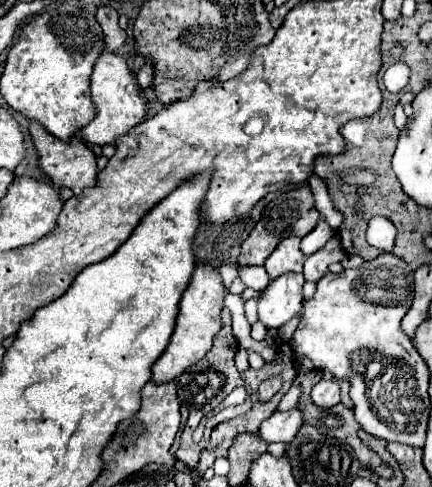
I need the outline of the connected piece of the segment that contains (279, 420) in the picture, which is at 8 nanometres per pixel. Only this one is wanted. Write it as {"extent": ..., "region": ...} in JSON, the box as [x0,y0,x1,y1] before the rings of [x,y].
{"extent":[258,408,304,444],"region":[[[292,408],[288,412],[274,412],[268,420],[262,422],[258,434],[270,444],[270,442],[290,442],[298,430],[302,428],[304,418],[302,410]]]}

